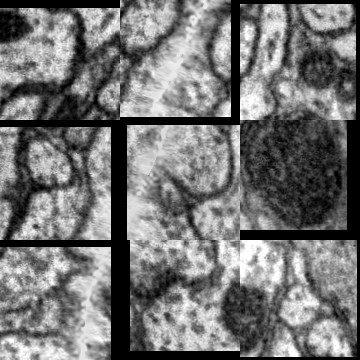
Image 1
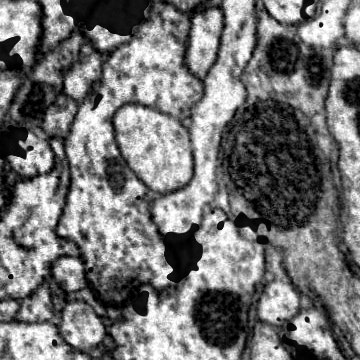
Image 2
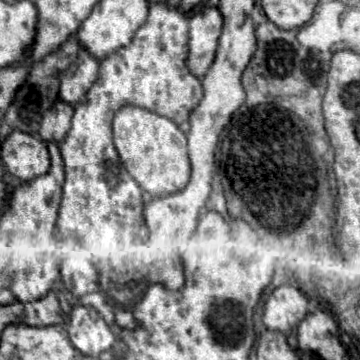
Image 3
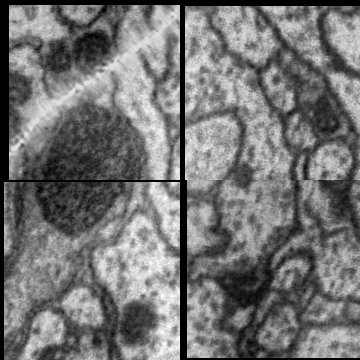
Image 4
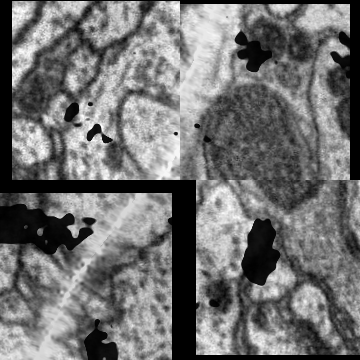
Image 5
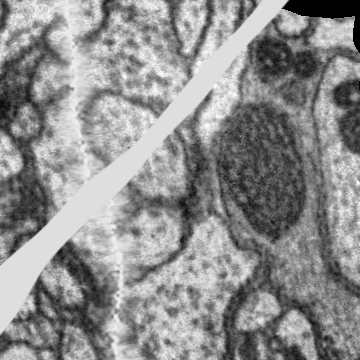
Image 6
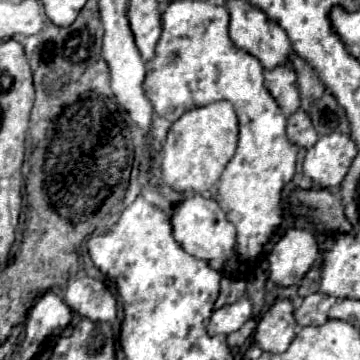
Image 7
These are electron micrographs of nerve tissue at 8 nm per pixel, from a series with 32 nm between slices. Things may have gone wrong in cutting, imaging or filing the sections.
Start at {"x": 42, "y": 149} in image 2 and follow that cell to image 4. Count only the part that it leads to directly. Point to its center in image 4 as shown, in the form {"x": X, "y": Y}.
{"x": 328, "y": 165}

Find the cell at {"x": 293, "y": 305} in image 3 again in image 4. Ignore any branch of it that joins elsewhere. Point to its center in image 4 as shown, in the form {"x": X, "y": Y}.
{"x": 79, "y": 305}

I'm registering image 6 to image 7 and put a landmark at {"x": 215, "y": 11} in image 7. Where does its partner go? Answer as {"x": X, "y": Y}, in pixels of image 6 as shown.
{"x": 118, "y": 0}

